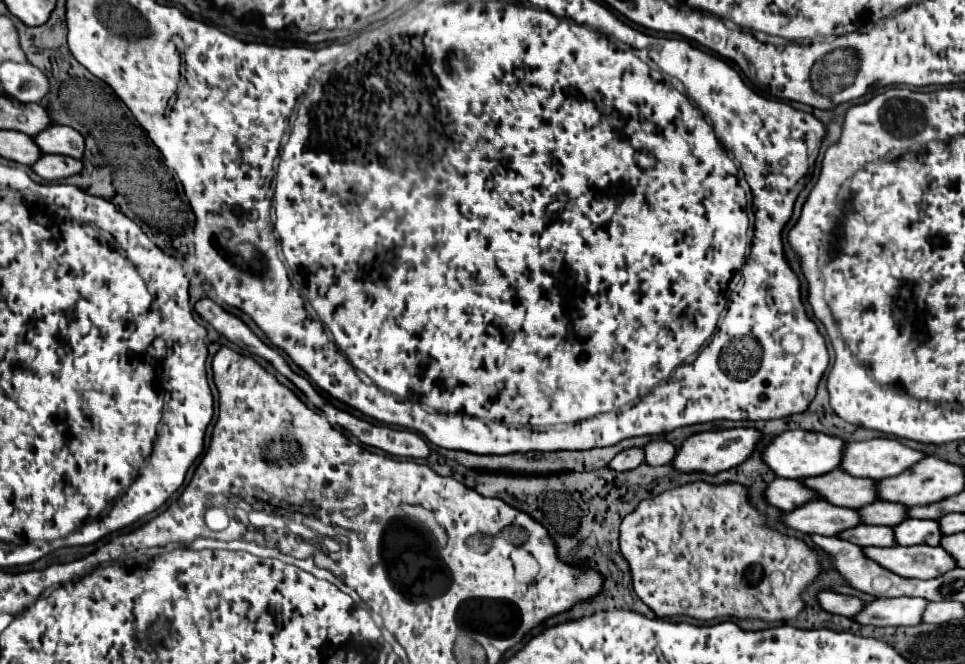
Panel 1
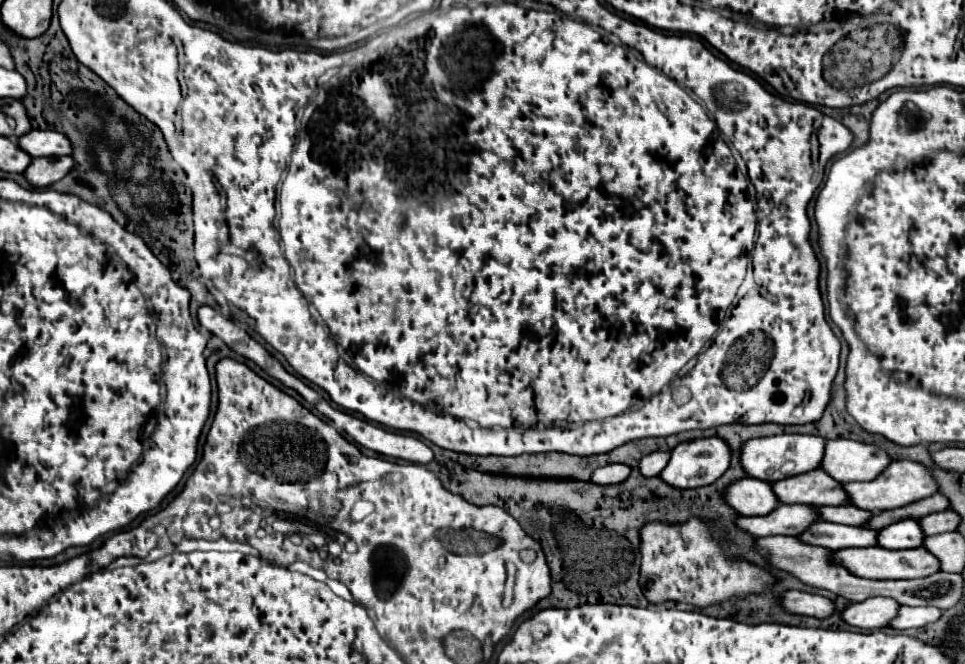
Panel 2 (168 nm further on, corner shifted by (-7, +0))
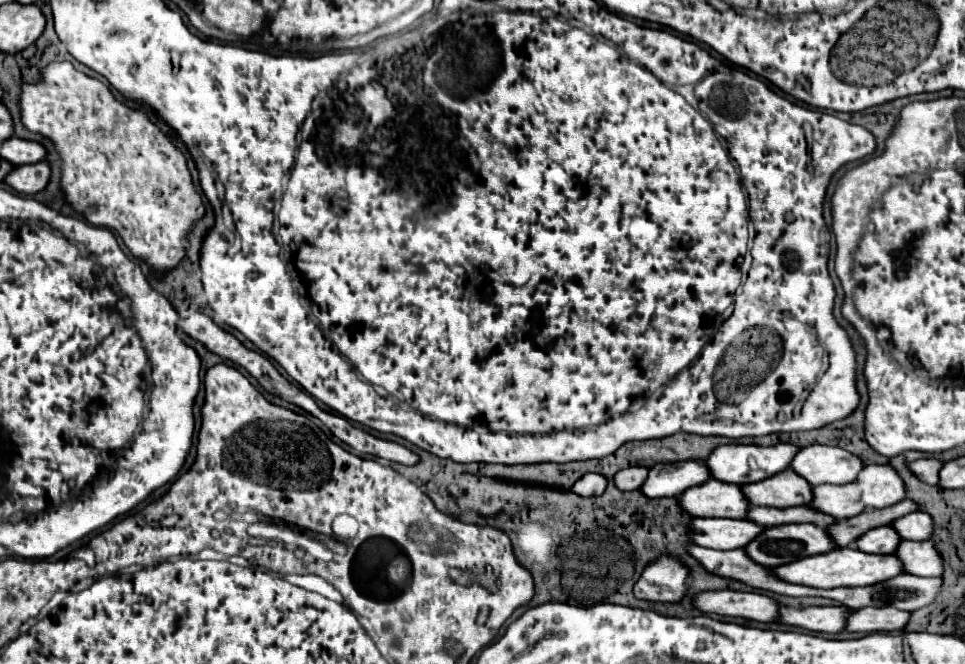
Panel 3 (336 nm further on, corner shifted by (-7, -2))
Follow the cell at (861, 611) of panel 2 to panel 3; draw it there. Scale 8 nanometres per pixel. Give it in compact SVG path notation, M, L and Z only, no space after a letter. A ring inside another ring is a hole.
M784 606L784 614L778 618L778 622L790 624L790 626L800 626L812 632L828 632L828 634L836 634L846 630L848 618L852 616L852 608L848 606L830 606L830 608L804 608L804 610L796 610L796 608L788 608Z

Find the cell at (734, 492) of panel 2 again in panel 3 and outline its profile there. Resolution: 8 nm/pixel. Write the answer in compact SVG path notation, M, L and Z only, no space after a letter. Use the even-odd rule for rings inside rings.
M708 480L702 486L688 488L682 496L682 506L696 518L744 518L752 508L750 500L738 484Z

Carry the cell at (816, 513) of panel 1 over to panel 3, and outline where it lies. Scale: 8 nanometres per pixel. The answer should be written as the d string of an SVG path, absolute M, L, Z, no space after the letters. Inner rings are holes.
M694 518L694 544L714 550L734 550L748 546L764 530L764 526L746 518Z

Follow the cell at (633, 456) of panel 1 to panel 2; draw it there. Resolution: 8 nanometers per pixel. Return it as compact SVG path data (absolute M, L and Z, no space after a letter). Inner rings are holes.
M608 464L604 468L594 470L592 476L590 476L590 482L600 484L600 486L604 486L604 484L618 484L618 482L626 480L628 474L630 474L628 466L624 466L624 464Z

